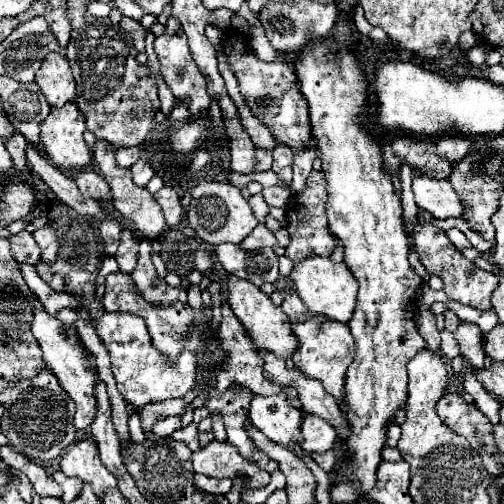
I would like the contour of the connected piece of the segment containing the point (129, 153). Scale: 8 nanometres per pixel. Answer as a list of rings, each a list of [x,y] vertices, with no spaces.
[[[126,147],[116,151],[116,163],[120,167],[132,167],[140,159],[140,147]]]

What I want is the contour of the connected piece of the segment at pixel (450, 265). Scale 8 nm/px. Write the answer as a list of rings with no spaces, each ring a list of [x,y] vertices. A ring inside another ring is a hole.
[[[418,223],[412,231],[414,235],[414,245],[420,253],[420,261],[422,265],[428,269],[428,273],[432,275],[438,275],[442,281],[444,281],[444,291],[450,299],[458,301],[458,303],[464,303],[464,305],[470,305],[470,307],[476,307],[478,311],[488,311],[492,309],[492,303],[490,303],[490,297],[492,293],[498,289],[498,275],[492,273],[492,271],[484,271],[480,267],[476,267],[470,259],[466,259],[452,243],[446,237],[446,241],[442,241],[442,233],[444,231],[431,225],[426,227],[424,223]]]

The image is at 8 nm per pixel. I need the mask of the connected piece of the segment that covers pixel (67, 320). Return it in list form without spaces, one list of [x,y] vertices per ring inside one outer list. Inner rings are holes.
[[[64,307],[56,313],[56,319],[60,319],[68,331],[76,331],[76,317],[78,317],[76,311],[70,307]]]

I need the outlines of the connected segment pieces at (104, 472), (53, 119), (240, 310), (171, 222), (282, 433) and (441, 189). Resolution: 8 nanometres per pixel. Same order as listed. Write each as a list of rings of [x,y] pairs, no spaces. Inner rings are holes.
[[[84,439],[72,445],[60,461],[60,471],[66,477],[80,477],[82,481],[90,483],[100,499],[104,497],[106,489],[112,489],[118,483],[116,477],[100,463],[100,455],[92,439]]]
[[[76,103],[50,109],[44,123],[40,123],[40,141],[56,167],[76,171],[90,163],[90,151],[82,137],[84,129],[84,115]]]
[[[228,275],[226,285],[228,285],[228,291],[226,291],[228,305],[232,307],[234,315],[240,319],[244,329],[254,339],[254,345],[260,347],[260,349],[268,349],[268,351],[276,353],[282,359],[290,357],[296,351],[298,343],[296,343],[296,339],[292,335],[292,329],[290,329],[290,323],[288,323],[288,315],[284,315],[284,311],[278,305],[274,305],[272,299],[266,293],[262,293],[256,285],[252,285],[250,281],[236,279],[234,275]]]
[[[162,187],[156,195],[154,195],[156,203],[160,205],[162,213],[164,213],[164,219],[166,219],[166,225],[168,227],[176,227],[180,221],[182,221],[182,215],[184,215],[184,207],[180,203],[180,197],[178,193],[172,189],[172,187]]]
[[[254,395],[252,397],[252,407],[248,409],[248,417],[258,427],[268,439],[286,445],[292,449],[296,455],[302,453],[298,447],[300,439],[300,423],[302,415],[298,409],[290,407],[282,395],[272,395],[272,397],[262,397]],[[290,443],[294,447],[290,447]]]
[[[414,173],[414,181],[412,181],[412,189],[414,189],[414,197],[416,197],[416,205],[420,209],[430,211],[436,219],[462,219],[464,215],[464,205],[458,199],[456,191],[452,189],[450,181],[442,179],[430,179],[424,177],[420,173]]]

